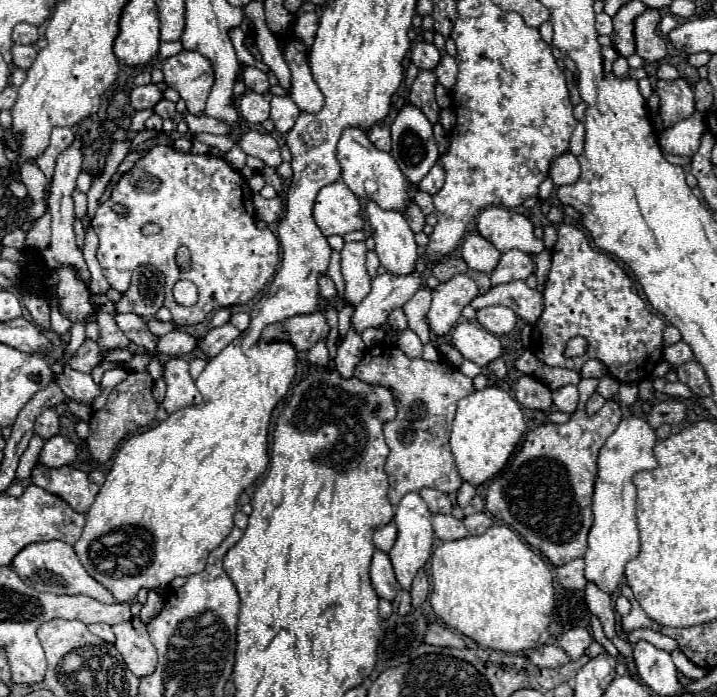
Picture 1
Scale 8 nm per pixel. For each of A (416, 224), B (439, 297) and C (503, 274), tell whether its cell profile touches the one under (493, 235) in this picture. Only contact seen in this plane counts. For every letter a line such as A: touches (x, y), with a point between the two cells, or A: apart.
A: apart
B: apart
C: touches (519, 250)

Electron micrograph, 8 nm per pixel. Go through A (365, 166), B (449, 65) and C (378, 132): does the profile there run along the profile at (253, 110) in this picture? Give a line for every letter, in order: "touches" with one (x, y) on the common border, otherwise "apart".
A: apart
B: apart
C: apart

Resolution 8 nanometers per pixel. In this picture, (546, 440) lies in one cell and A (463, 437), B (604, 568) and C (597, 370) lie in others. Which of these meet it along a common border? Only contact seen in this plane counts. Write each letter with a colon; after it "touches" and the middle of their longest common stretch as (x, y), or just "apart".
A: touches (511, 456)
B: touches (594, 485)
C: touches (590, 377)

